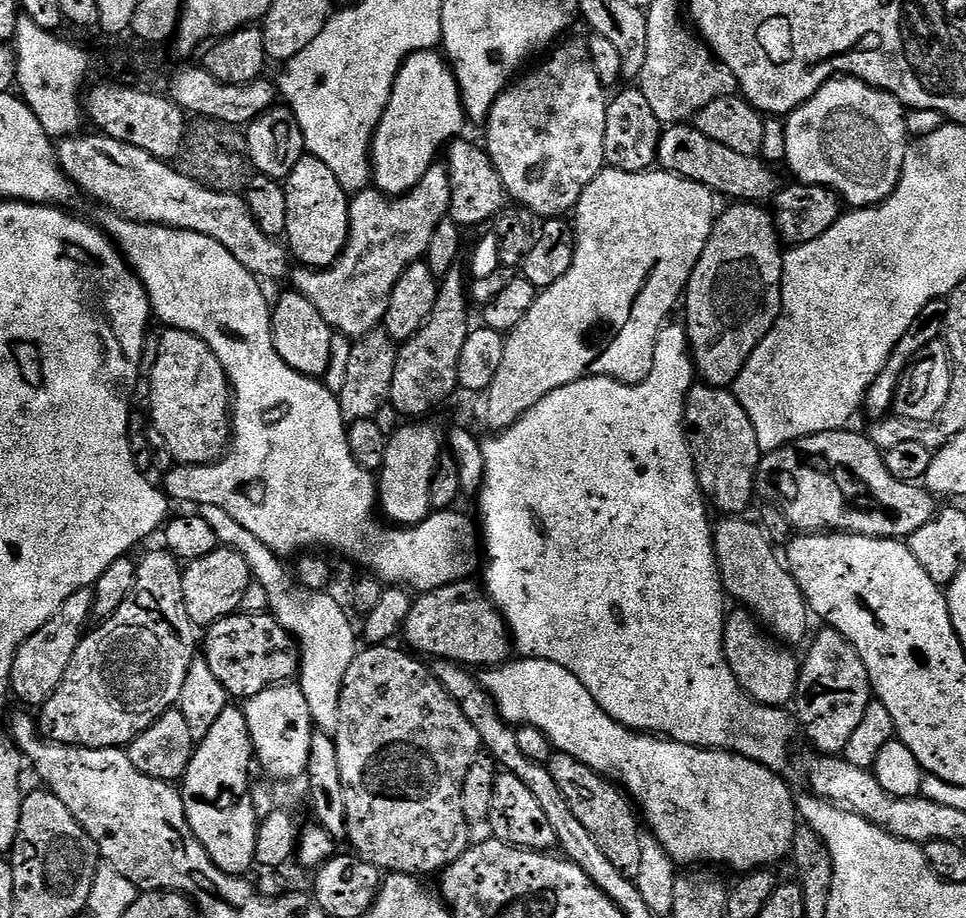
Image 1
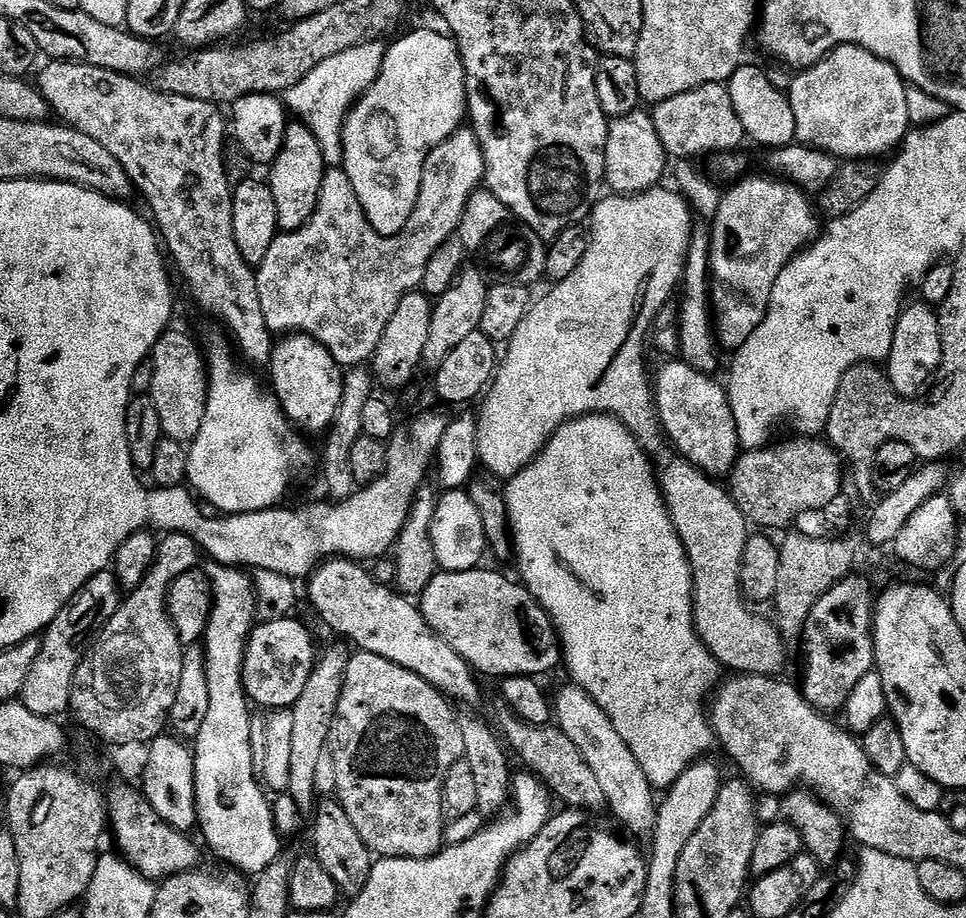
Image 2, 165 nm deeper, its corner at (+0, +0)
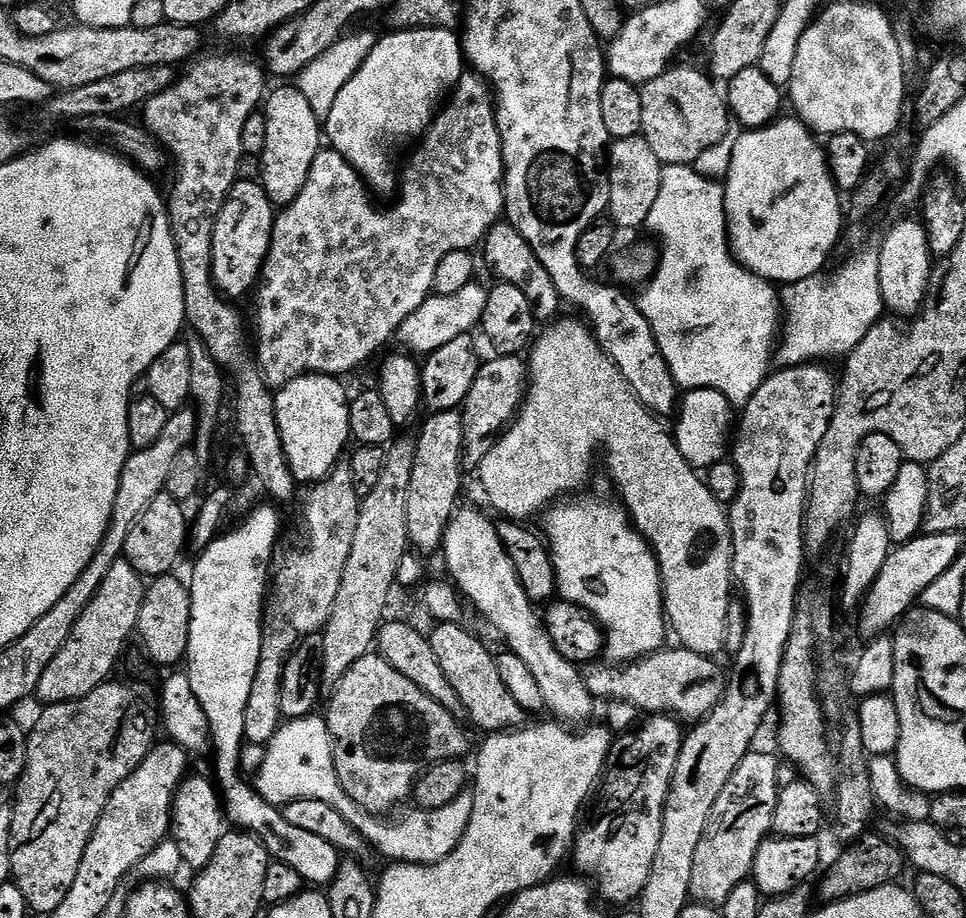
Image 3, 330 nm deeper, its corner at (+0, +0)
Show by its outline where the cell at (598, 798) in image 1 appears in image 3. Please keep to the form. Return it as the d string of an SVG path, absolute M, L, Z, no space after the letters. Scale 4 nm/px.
M464 624L435 625L436 629L430 632L432 649L438 658L438 666L442 666L442 674L446 674L450 686L454 686L454 694L464 707L464 716L472 719L484 734L499 734L509 730L515 730L525 723L526 714L510 690L502 682L498 675L496 656L478 637L472 632L467 632Z

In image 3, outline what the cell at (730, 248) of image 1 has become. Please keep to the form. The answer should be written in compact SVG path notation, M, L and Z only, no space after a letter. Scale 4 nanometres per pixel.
M777 118L764 128L741 131L737 145L734 146L733 158L730 159L729 172L723 181L724 209L726 210L726 218L728 219L728 247L732 249L732 254L736 257L737 262L746 270L758 274L763 280L771 280L777 286L797 284L811 276L821 275L825 271L824 263L827 262L828 255L835 250L836 243L840 240L840 231L846 228L846 212L843 207L840 209L842 193L836 187L832 172L828 169L827 151L822 147L821 141L817 139L812 129L805 126L799 118L791 118L792 120L784 119Z

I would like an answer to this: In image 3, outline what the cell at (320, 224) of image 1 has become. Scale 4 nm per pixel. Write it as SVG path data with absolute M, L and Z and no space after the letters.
M299 87L276 88L267 93L262 104L265 120L265 146L259 154L261 162L261 176L259 183L264 185L266 194L273 205L287 206L302 194L302 186L306 186L306 178L310 176L310 166L314 166L314 158L322 151L322 121L310 110L310 102L306 102L306 94L300 92Z

